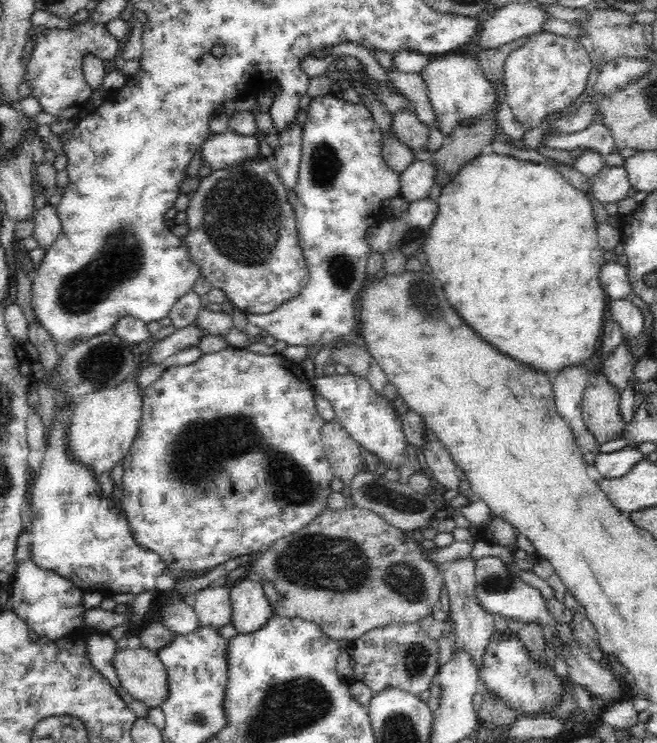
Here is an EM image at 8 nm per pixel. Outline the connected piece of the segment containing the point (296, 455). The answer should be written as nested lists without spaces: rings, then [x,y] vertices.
[[[226,347],[218,352],[203,353],[195,362],[186,365],[172,365],[165,368],[160,378],[143,388],[144,412],[140,428],[132,446],[122,460],[123,477],[121,506],[132,528],[132,537],[142,548],[148,548],[165,563],[168,569],[177,572],[210,571],[235,557],[264,553],[268,548],[286,536],[291,536],[312,523],[327,508],[327,500],[333,479],[332,467],[326,456],[321,428],[326,421],[318,415],[314,405],[314,391],[310,379],[300,363],[288,360],[282,354],[264,355],[246,351],[245,348]]]

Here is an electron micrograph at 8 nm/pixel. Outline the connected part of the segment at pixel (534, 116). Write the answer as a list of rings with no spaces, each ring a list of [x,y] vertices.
[[[540,32],[505,60],[503,83],[506,102],[525,130],[536,128],[550,114],[558,117],[567,114],[564,110],[584,92],[590,70],[592,63],[588,50],[580,42],[568,36]]]

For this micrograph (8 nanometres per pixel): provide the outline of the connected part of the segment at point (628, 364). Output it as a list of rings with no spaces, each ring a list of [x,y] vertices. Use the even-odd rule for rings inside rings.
[[[627,339],[618,344],[614,352],[610,352],[602,364],[604,376],[607,376],[619,392],[628,386],[632,378],[632,370],[634,370],[634,357],[632,357],[631,348],[624,345],[625,341]]]

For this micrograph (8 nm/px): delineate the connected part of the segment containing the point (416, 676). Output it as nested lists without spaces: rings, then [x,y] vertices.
[[[393,623],[386,627],[374,628],[352,643],[354,680],[366,684],[374,695],[382,690],[396,688],[419,696],[430,688],[440,668],[438,641],[429,638],[419,623]]]

